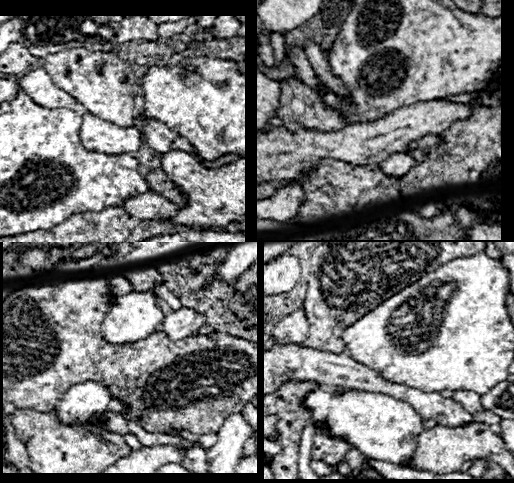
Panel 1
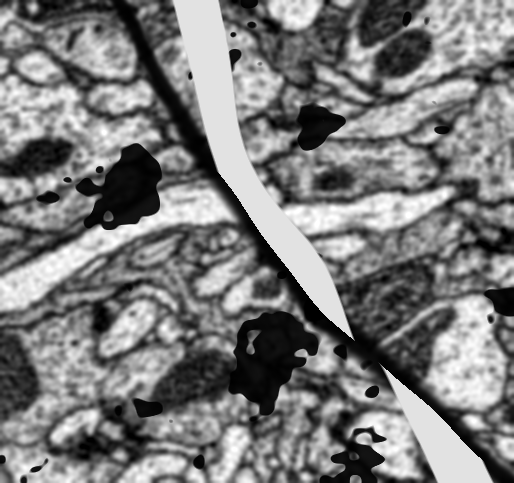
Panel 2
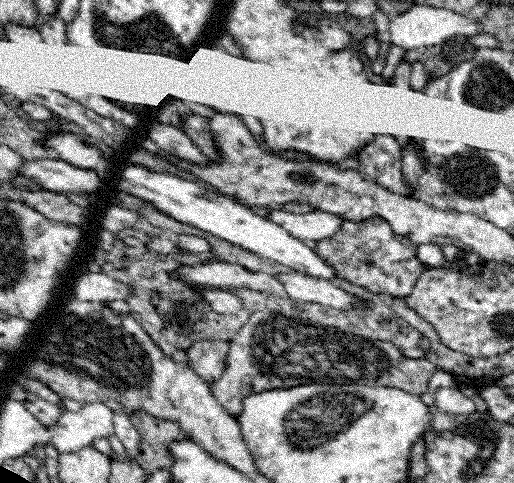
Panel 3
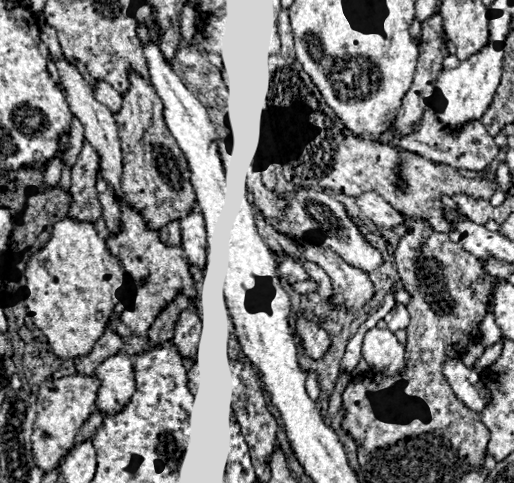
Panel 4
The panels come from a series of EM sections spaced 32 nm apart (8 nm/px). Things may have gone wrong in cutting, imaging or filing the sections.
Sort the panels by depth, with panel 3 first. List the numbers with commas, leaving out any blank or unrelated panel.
3, 1, 2, 4

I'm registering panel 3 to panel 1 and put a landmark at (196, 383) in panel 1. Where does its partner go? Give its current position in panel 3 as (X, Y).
(80, 350)

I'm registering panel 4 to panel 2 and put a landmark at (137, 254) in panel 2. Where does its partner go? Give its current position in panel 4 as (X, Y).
(315, 355)

